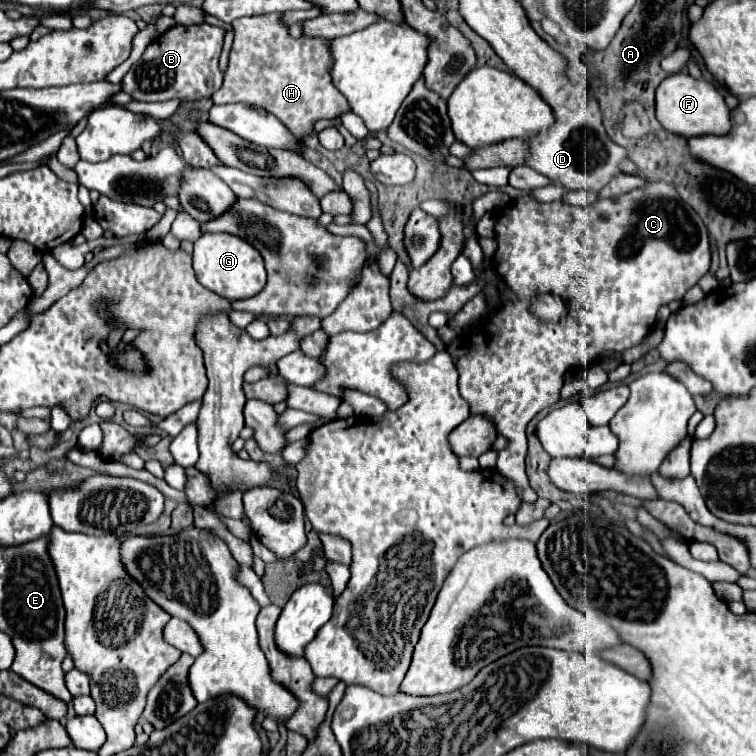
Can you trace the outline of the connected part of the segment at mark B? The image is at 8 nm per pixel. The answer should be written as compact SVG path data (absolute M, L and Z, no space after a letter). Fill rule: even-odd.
M211 24L197 26L173 26L155 38L141 60L131 66L125 74L123 90L129 92L139 102L155 102L169 98L183 98L185 102L195 102L213 96L223 82L219 70L219 56L223 50L225 30Z

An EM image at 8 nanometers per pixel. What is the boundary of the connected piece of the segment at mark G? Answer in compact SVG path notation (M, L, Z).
M205 232L195 242L193 268L195 268L199 282L205 288L213 290L215 294L231 302L255 296L265 286L265 268L263 268L261 254L243 238L237 238L227 232Z

